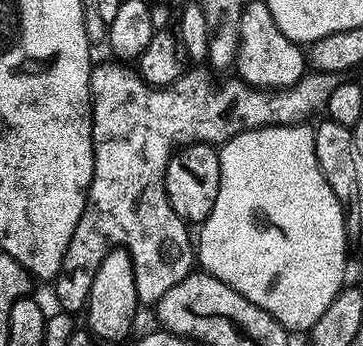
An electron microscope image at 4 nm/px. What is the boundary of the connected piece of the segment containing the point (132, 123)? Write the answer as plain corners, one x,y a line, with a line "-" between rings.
119,62
104,63
93,66
92,76
90,77
90,93
92,94
92,152
94,153
94,169
92,170
92,180
88,186
88,193
84,200
84,212
78,217
76,228
74,229
74,237
70,237
70,245
66,245
66,257
62,261
62,269
54,280
56,286
56,299
60,302
59,310
64,313
83,312
88,302
88,294
90,293
90,285
94,281
94,273
98,273
98,265
106,258
110,252
117,249
123,249
128,252
128,256
132,259
132,268
134,269
134,277
136,278
136,297
141,304
149,303
155,305
159,303
162,297
166,297
166,293
170,293
170,289
174,289
174,285
178,285
178,281
182,281
186,276
193,274
194,271
194,239
188,236
190,230
189,224
185,220
178,217
178,213
174,213
174,209
168,200
168,194
164,188
164,174
168,168
168,163
173,157
174,152
190,143
211,143
213,145
223,145
228,139
233,139
236,135
241,135
247,131
253,131
259,127
290,127
293,125
303,124
308,121
311,115
316,115
325,110
330,101
330,93
334,93
334,85
342,82
341,76
330,73
329,71
320,71
317,69
309,70
298,82
292,87
283,89
261,89
259,87
251,87
249,83
243,81
235,81
236,83
226,83
222,87
215,88
211,81
208,80
209,72
204,71
188,71
185,70
180,78
175,79
169,87
151,87
149,83
144,82
135,70
127,71
127,66
121,65

